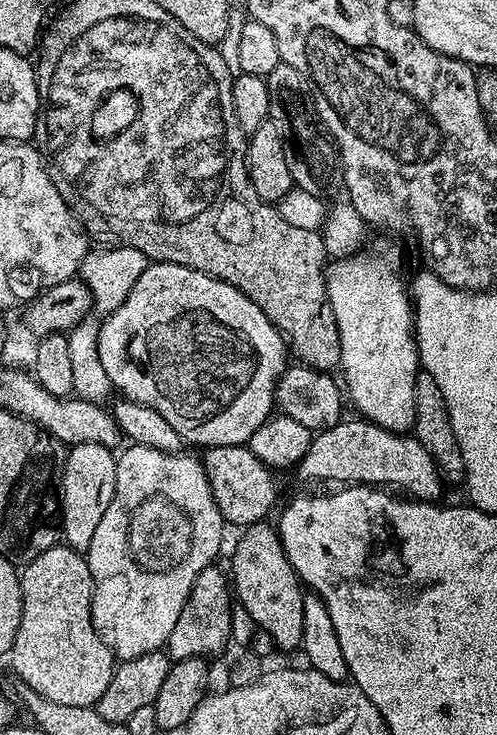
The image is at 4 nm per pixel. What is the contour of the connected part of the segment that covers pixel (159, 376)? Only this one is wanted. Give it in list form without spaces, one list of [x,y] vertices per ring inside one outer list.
[[[152,262],[135,282],[133,290],[125,298],[124,304],[120,305],[116,312],[111,313],[105,320],[108,321],[103,321],[99,325],[97,334],[98,358],[109,376],[113,389],[116,392],[120,391],[121,397],[150,406],[150,410],[158,410],[158,414],[162,414],[162,418],[166,418],[166,422],[170,422],[170,426],[174,426],[181,441],[188,443],[189,440],[192,444],[201,444],[201,449],[204,450],[218,446],[234,446],[235,444],[247,445],[254,432],[273,415],[276,384],[285,368],[289,367],[290,349],[284,335],[272,325],[270,318],[266,318],[266,314],[261,308],[254,306],[254,302],[250,302],[250,298],[246,298],[246,294],[242,294],[242,290],[193,268]]]

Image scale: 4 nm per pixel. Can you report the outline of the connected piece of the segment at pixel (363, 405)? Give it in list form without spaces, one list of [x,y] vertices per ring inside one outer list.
[[[364,250],[337,259],[327,269],[326,275],[328,301],[340,338],[338,368],[339,371],[344,371],[342,384],[346,389],[347,399],[350,404],[352,399],[353,406],[360,411],[357,413],[371,424],[377,424],[391,432],[411,433],[416,422],[416,378],[422,371],[422,365],[420,351],[416,349],[414,309],[406,280],[400,277],[394,261],[387,260],[384,256],[367,256]]]

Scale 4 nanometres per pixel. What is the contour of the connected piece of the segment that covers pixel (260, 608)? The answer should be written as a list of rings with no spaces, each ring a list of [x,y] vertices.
[[[261,522],[243,529],[240,541],[236,544],[236,553],[232,556],[232,572],[230,568],[230,584],[234,589],[235,599],[242,606],[246,606],[246,614],[256,624],[261,633],[264,632],[280,648],[300,648],[302,642],[302,606],[306,595],[300,583],[290,558],[286,558],[286,550],[280,541],[280,533],[268,522]]]

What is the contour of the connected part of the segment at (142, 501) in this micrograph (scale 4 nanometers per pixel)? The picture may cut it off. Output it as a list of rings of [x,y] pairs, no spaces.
[[[132,444],[125,447],[116,458],[116,489],[110,506],[106,506],[106,514],[102,514],[102,522],[98,522],[98,530],[94,530],[94,538],[90,542],[86,559],[92,575],[92,624],[96,632],[107,642],[113,657],[121,661],[137,660],[142,654],[159,652],[167,645],[170,630],[178,622],[178,614],[182,614],[182,606],[186,606],[186,598],[190,598],[190,590],[194,586],[194,578],[202,574],[202,570],[213,567],[216,555],[224,544],[226,525],[222,514],[218,510],[218,502],[214,502],[214,494],[210,490],[208,475],[204,473],[204,465],[199,459],[185,454],[173,454],[154,450],[150,446]]]

